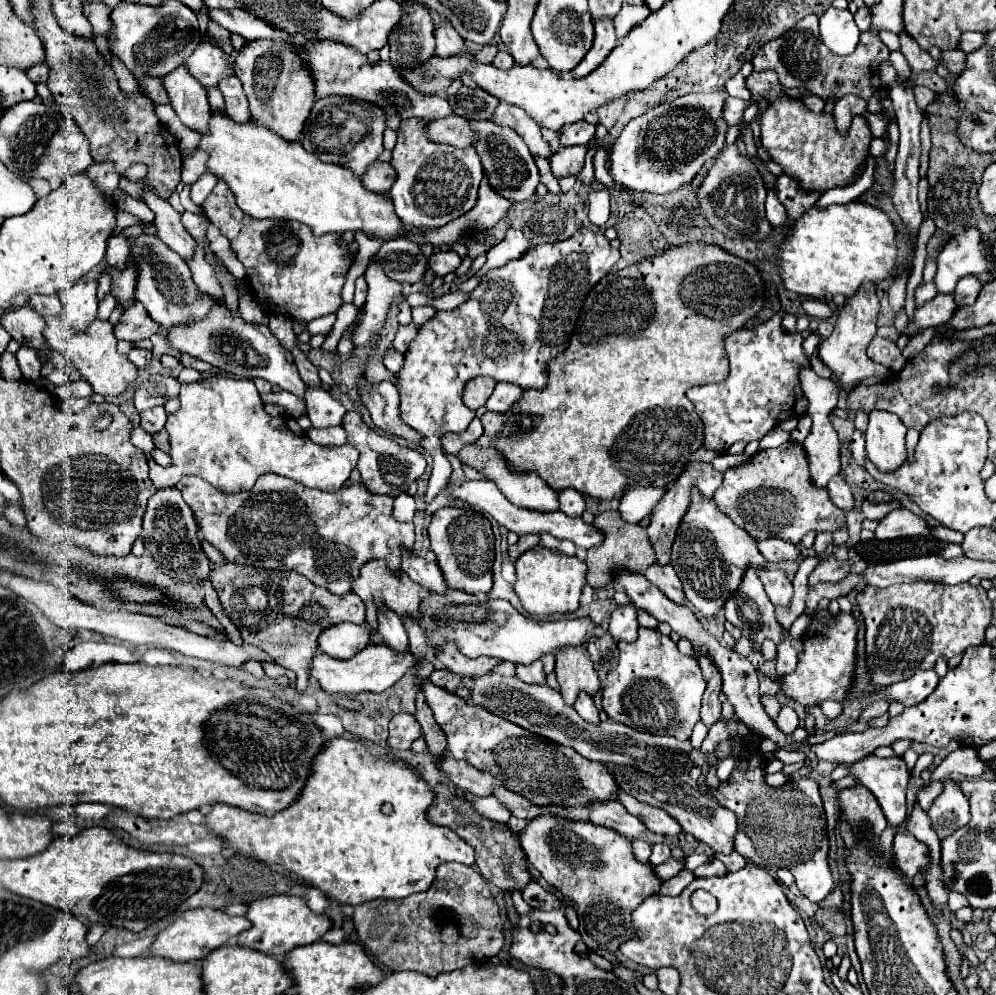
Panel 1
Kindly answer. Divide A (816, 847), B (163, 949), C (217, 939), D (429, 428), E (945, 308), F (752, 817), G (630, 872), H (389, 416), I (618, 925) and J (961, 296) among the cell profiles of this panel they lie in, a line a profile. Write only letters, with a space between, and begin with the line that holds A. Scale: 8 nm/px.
A F
B C
D
E
G I
H
J

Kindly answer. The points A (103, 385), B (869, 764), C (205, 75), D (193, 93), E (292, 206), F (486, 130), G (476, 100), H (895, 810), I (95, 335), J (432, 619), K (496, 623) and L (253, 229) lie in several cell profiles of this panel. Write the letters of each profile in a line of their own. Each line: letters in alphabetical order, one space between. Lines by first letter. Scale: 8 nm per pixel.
A I
B H
C
D
E
F
G
J K
L

